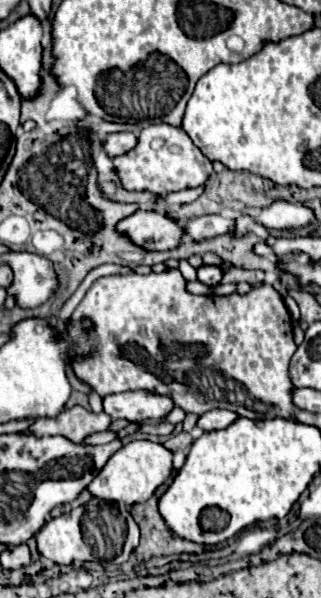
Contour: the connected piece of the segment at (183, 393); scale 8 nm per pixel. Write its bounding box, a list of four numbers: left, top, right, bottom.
[64,270,296,420]

